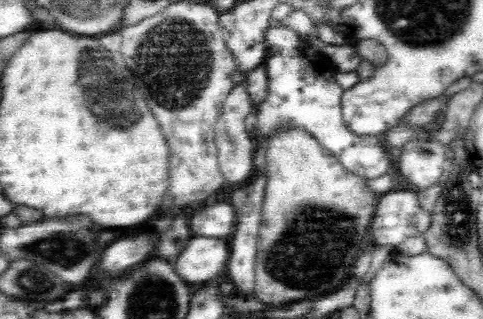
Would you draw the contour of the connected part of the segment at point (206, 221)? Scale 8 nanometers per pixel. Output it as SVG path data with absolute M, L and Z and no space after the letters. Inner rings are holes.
M217 202L196 212L188 221L194 236L229 239L235 231L236 214L230 202Z

